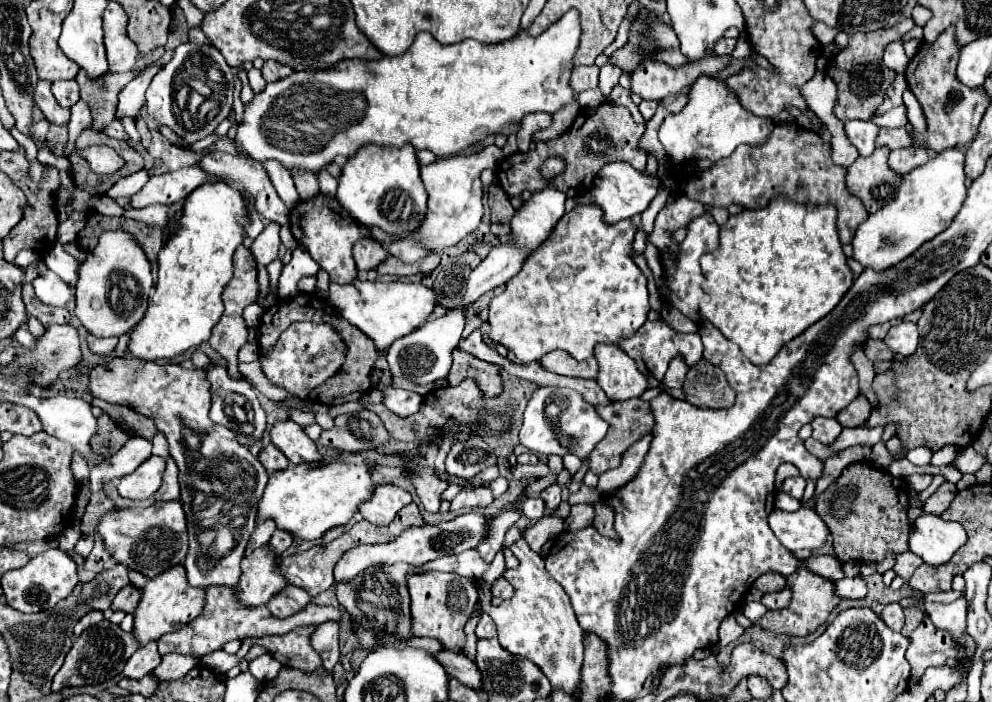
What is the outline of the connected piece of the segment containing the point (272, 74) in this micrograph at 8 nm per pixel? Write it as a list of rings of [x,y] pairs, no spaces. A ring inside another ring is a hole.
[[[269,60],[269,62],[265,62],[265,66],[261,68],[261,72],[263,72],[263,76],[265,76],[267,82],[273,82],[273,80],[279,80],[279,78],[289,76],[293,70],[291,70],[289,66],[283,66],[283,64],[279,64],[279,62]]]

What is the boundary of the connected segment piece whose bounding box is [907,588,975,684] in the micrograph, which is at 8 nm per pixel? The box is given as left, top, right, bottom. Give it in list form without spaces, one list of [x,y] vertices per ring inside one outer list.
[[[911,588],[909,598],[923,612],[923,622],[911,634],[911,646],[907,648],[907,662],[911,664],[911,684],[919,684],[923,672],[929,666],[943,666],[945,658],[971,660],[975,652],[975,642],[971,638],[960,645],[953,642],[945,630],[939,630],[931,624],[931,618],[925,610],[923,594]]]

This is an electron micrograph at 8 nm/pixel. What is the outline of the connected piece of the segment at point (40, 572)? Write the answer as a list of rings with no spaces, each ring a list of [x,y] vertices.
[[[49,548],[43,554],[31,558],[23,568],[3,574],[3,592],[7,604],[19,612],[41,612],[53,608],[57,602],[65,600],[73,588],[79,584],[77,562],[61,548]]]

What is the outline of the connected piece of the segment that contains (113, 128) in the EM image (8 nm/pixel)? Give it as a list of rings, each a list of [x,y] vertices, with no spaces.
[[[117,118],[109,126],[103,128],[103,134],[107,134],[109,138],[115,138],[115,140],[127,140],[127,134],[123,130],[123,124]]]

